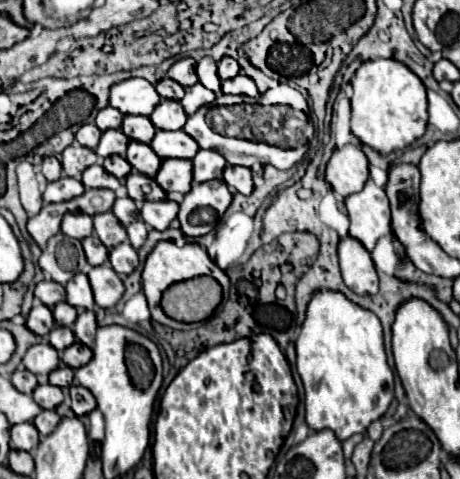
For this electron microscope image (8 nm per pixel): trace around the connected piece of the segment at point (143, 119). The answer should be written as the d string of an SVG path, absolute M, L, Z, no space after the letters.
M124 116L122 132L130 140L138 140L138 142L150 144L154 134L156 134L156 128L154 128L154 124L150 122L148 116Z

